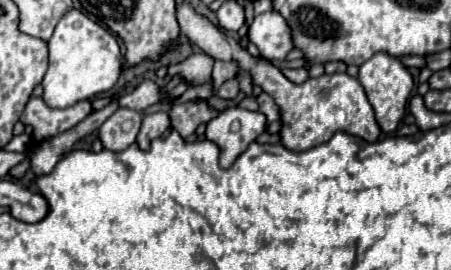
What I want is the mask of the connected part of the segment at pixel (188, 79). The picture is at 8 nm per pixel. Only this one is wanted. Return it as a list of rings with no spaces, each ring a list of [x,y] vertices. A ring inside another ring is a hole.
[[[200,52],[188,56],[184,62],[168,66],[168,74],[180,76],[182,82],[188,86],[200,86],[212,80],[212,66],[214,66],[214,58]]]

